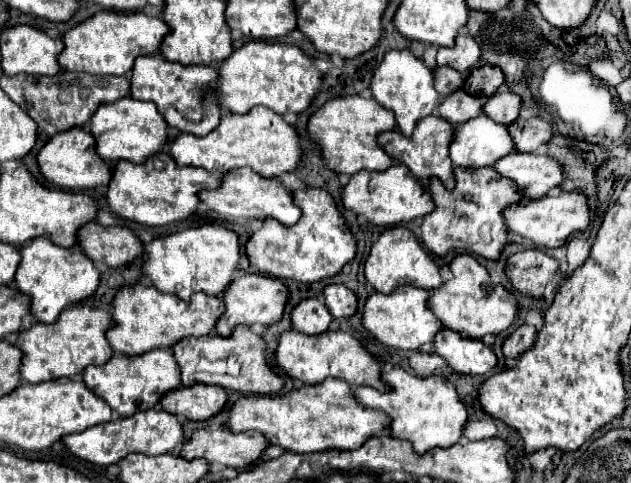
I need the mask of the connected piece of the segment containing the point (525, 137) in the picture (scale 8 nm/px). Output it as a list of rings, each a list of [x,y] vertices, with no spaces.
[[[518,118],[508,124],[508,134],[516,144],[516,152],[536,152],[552,138],[552,126],[542,118]]]

